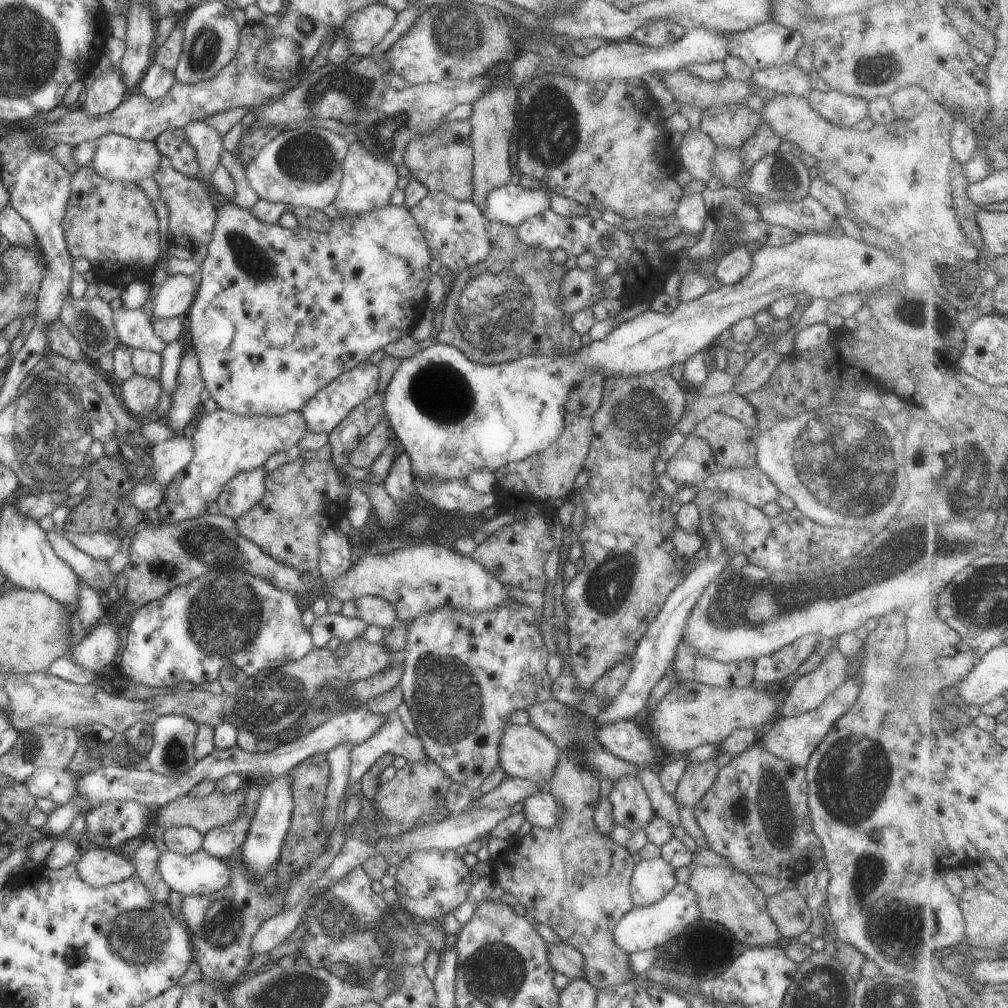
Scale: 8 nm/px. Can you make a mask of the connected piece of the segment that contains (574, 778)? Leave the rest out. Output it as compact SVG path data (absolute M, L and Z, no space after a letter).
M559 753L559 760L546 788L562 808L562 818L551 829L532 827L516 842L491 860L492 878L503 890L504 897L518 903L527 911L527 918L548 926L565 945L571 946L583 958L584 978L595 990L629 983L635 976L630 968L628 955L619 951L612 940L615 924L632 908L628 885L635 864L630 853L609 837L600 836L594 826L594 811L599 800L599 781L579 762L580 755Z

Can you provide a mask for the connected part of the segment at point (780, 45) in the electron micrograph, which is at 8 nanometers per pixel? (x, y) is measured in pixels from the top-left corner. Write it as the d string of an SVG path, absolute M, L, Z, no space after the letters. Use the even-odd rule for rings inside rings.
M764 21L745 31L727 34L730 36L728 39L728 55L738 57L752 71L791 63L803 42L802 37L797 31L787 29L771 21Z

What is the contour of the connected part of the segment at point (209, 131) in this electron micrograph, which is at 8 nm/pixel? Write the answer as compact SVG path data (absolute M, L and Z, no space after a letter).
M202 121L189 122L180 130L184 142L193 150L198 174L205 181L210 181L224 150L221 134Z

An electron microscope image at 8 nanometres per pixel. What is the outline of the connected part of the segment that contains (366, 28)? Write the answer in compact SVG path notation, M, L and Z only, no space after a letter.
M380 3L359 8L342 21L340 31L346 38L347 51L358 57L372 53L383 36L394 26L396 13Z

